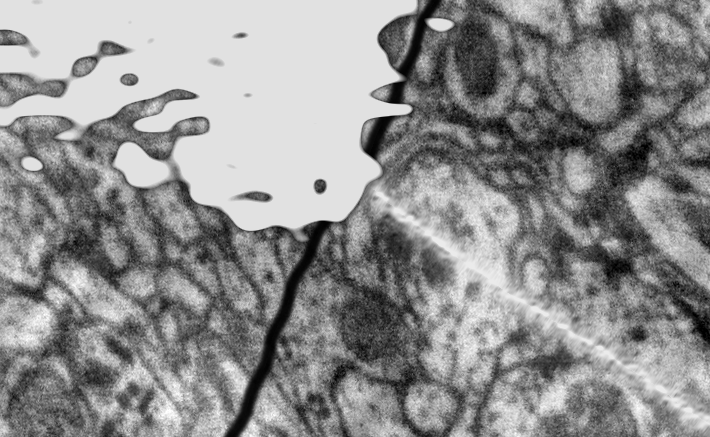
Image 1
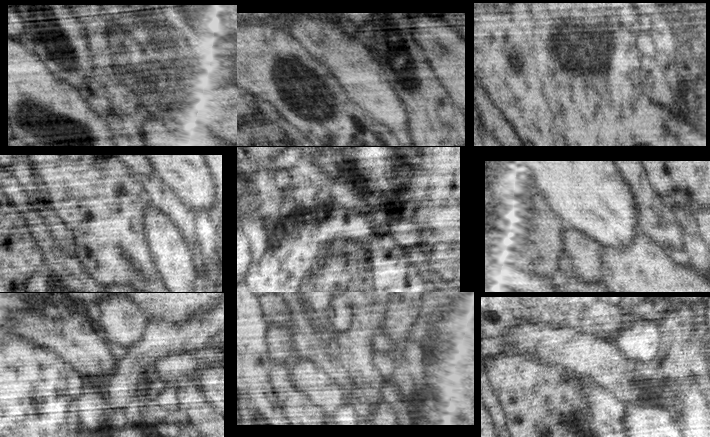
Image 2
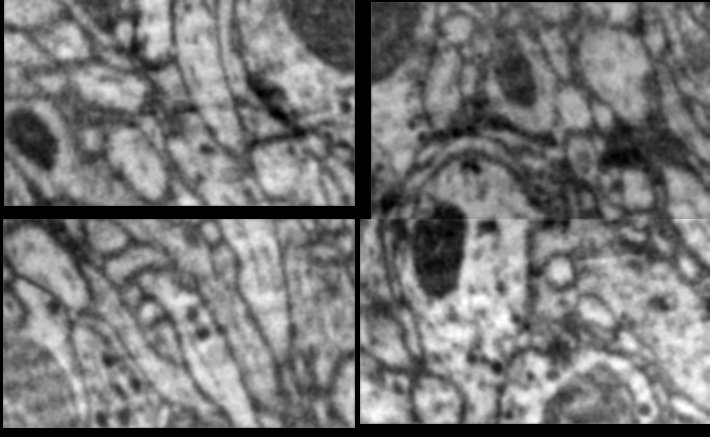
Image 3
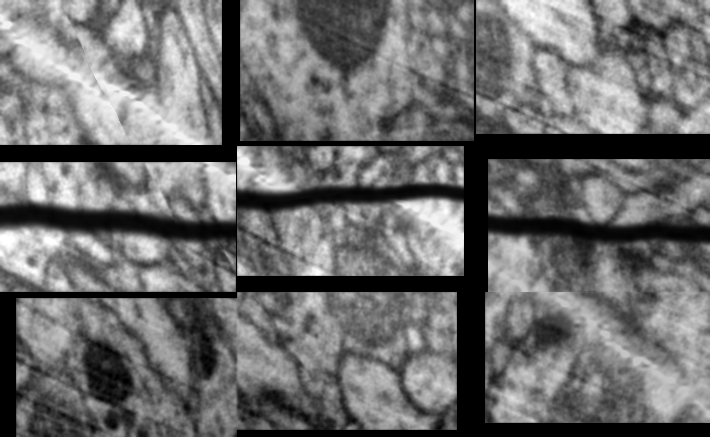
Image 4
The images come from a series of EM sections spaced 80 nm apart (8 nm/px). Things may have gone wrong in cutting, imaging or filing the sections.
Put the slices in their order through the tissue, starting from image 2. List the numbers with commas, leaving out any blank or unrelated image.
2, 4, 1, 3

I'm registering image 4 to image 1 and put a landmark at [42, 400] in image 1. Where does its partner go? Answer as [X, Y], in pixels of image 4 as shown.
[53, 404]

